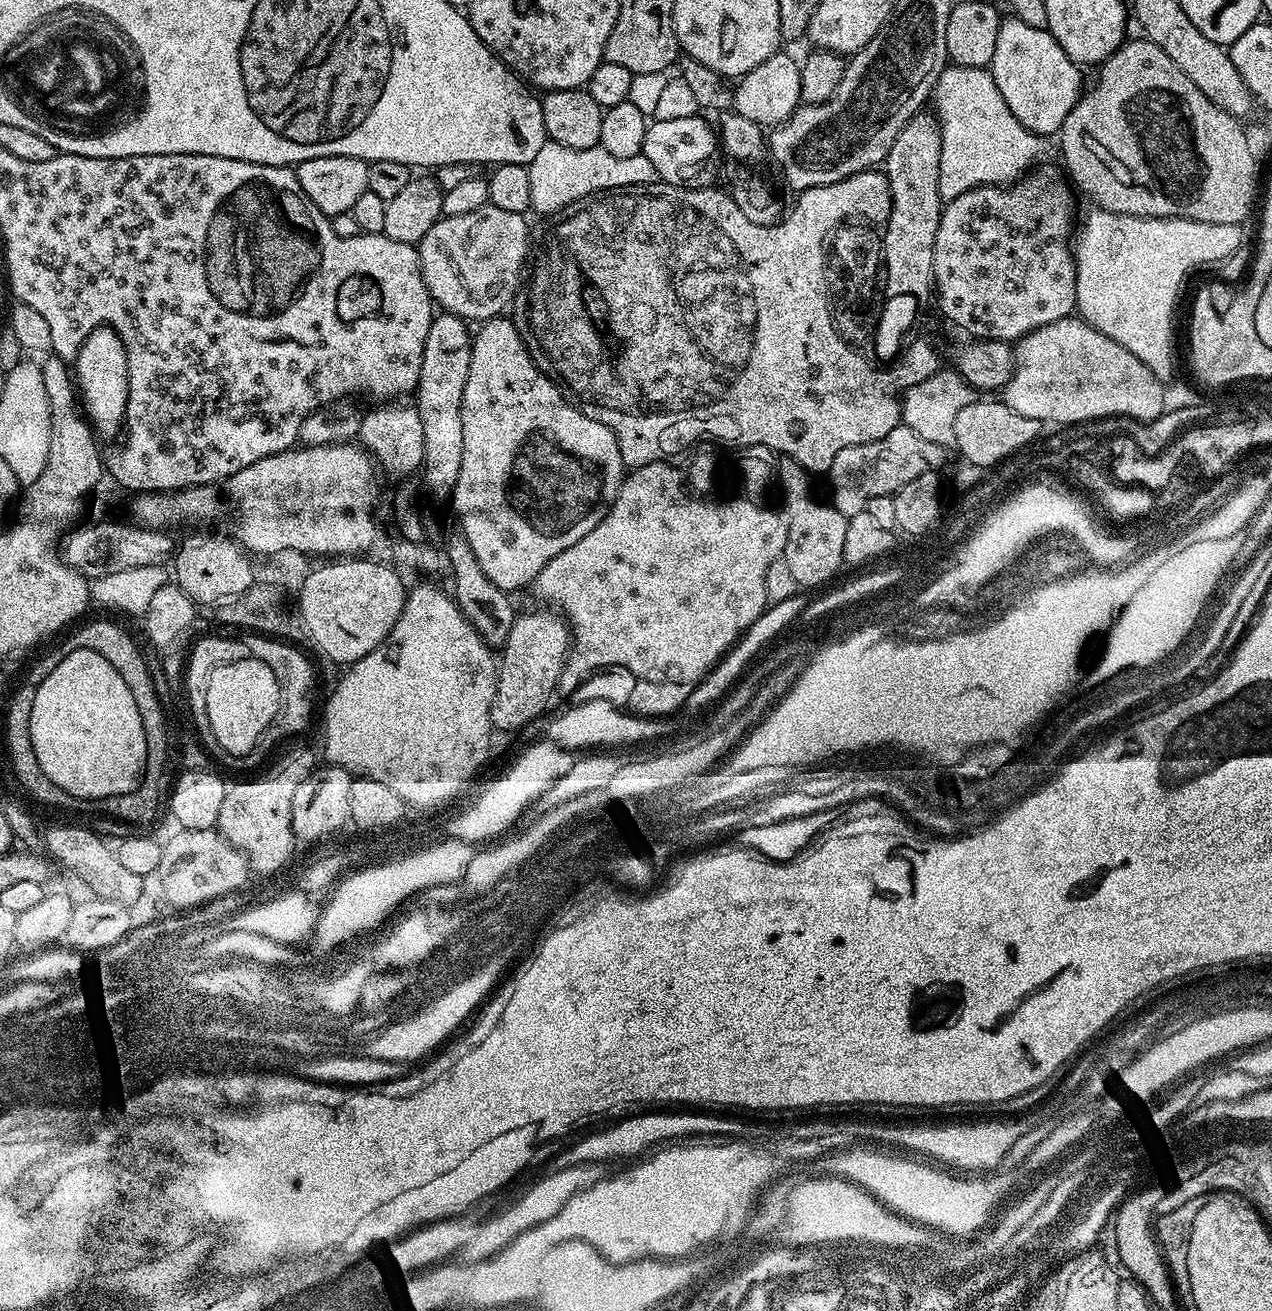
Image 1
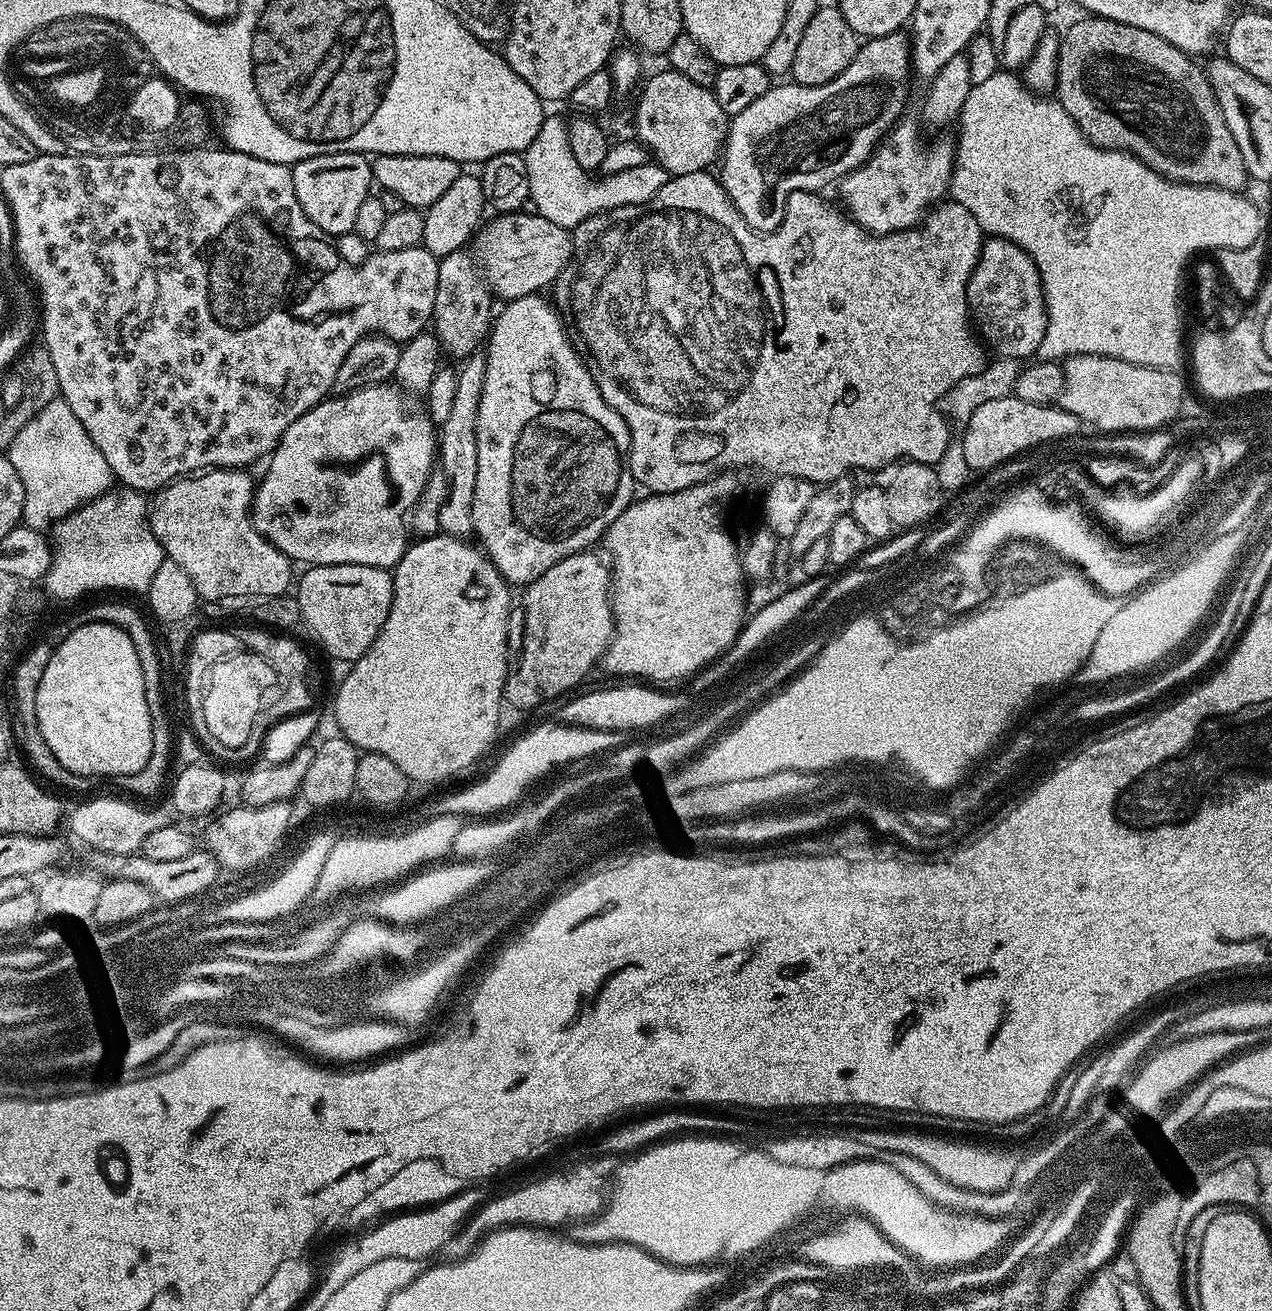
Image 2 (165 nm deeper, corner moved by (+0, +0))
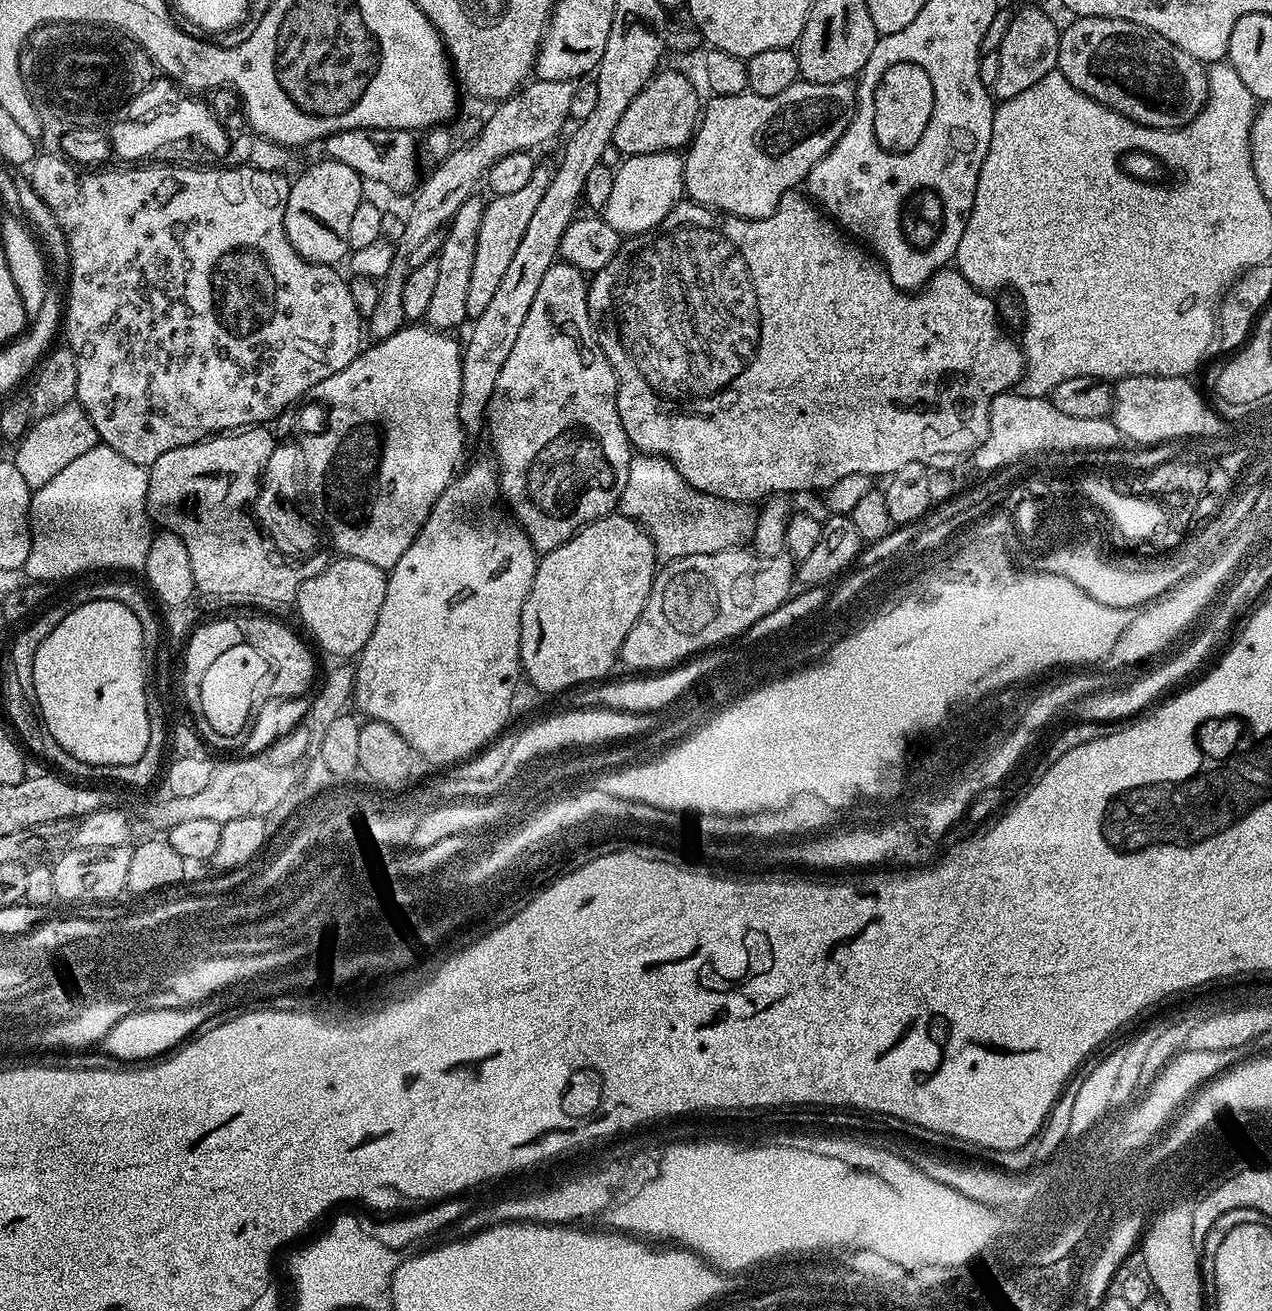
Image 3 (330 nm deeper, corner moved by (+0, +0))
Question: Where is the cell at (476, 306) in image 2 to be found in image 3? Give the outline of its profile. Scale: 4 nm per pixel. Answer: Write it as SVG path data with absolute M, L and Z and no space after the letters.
M544 162L537 163L534 174L522 190L515 194L502 194L492 196L487 201L482 216L482 226L478 226L478 246L474 250L474 270L470 270L470 290L466 290L466 310L469 317L475 318L486 310L491 302L497 286L502 283L506 269L514 259L514 253L522 242L522 234L526 234L526 225L530 223L530 217L542 202L542 196L552 182L553 169L547 168Z

